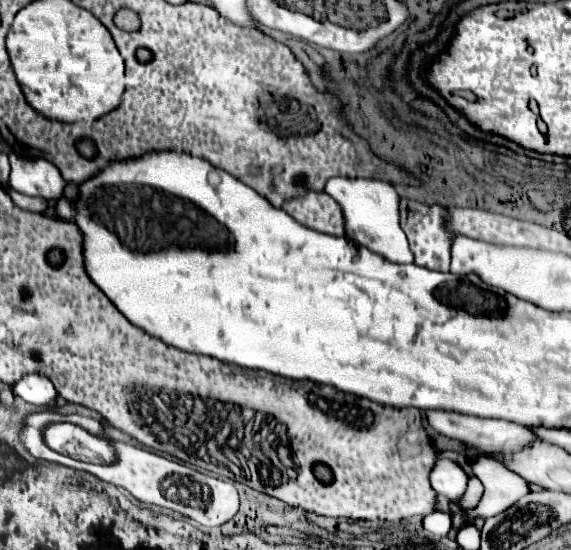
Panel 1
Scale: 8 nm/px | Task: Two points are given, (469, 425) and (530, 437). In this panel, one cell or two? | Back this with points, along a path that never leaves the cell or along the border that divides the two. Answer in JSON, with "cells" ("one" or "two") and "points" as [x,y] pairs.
{"cells":"one","points":[[500,432]]}

